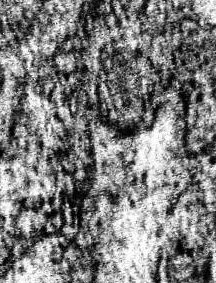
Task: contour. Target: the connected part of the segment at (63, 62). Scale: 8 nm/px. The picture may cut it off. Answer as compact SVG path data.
M66 52L56 55L54 63L59 72L69 74L76 70L76 59L73 53L66 54Z

